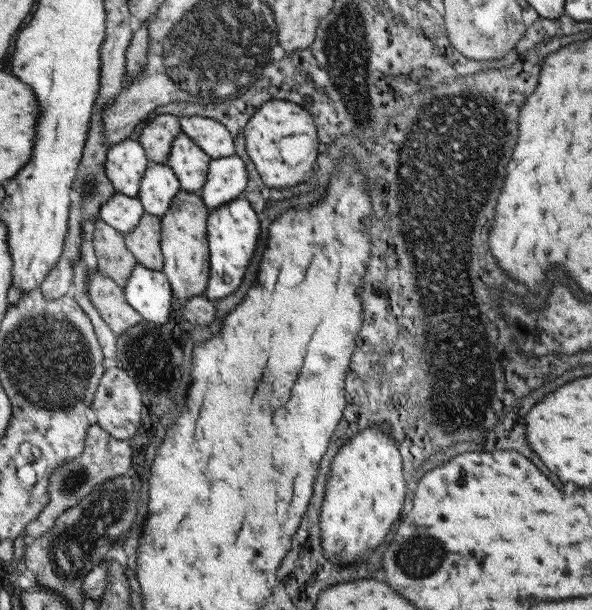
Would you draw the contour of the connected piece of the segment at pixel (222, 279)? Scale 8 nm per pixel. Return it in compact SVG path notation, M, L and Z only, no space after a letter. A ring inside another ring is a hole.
M238 198L210 210L207 218L207 240L210 253L210 279L204 296L208 299L221 299L232 294L246 274L246 268L258 248L261 221L246 198Z

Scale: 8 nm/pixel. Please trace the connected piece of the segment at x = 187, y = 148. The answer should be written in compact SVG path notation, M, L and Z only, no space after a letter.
M182 132L172 143L166 164L176 173L181 190L198 193L198 196L201 196L212 159L186 133Z

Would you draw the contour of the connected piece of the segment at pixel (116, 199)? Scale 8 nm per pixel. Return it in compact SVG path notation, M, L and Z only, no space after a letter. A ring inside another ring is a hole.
M114 193L108 202L100 206L98 217L111 228L126 235L132 233L145 214L140 199Z

